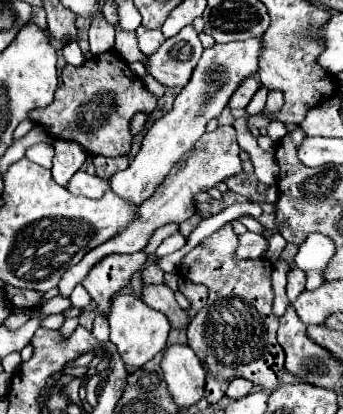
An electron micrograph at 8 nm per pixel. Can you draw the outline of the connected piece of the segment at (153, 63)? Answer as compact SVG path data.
M186 26L174 38L168 38L162 48L148 58L150 70L158 82L164 86L186 86L194 66L198 64L204 48L198 40L198 34L192 26Z

